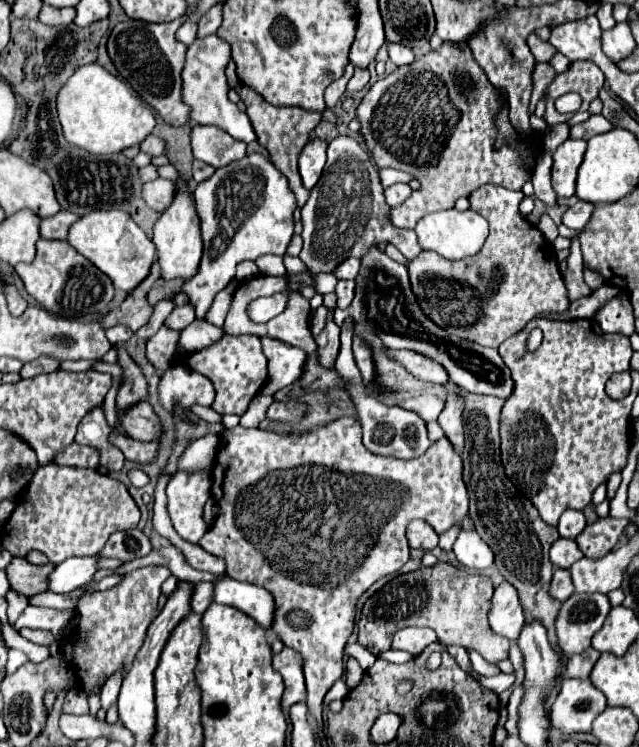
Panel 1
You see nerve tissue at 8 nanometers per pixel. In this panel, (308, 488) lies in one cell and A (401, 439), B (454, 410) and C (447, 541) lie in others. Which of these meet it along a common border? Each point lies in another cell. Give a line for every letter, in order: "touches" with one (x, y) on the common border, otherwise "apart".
A: touches (385, 455)
B: touches (451, 444)
C: touches (447, 531)

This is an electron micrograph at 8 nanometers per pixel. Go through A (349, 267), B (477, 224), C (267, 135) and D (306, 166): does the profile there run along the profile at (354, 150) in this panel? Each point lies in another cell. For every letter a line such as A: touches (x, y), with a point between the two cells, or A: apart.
A: touches (343, 259)
B: touches (418, 240)
C: touches (307, 199)
D: touches (323, 168)

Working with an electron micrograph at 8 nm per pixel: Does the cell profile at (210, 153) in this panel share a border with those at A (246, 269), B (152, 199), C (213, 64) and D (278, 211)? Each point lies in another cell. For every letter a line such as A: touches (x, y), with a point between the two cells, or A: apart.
A: apart
B: apart
C: touches (222, 129)
D: touches (231, 161)

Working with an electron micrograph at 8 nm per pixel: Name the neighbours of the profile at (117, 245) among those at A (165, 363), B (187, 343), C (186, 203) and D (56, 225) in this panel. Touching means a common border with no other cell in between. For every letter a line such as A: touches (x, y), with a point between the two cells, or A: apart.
A: apart
B: apart
C: touches (155, 247)
D: touches (69, 227)

